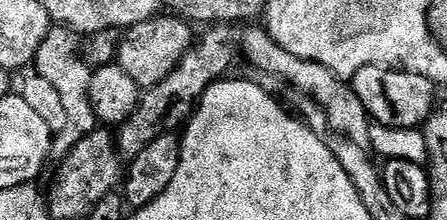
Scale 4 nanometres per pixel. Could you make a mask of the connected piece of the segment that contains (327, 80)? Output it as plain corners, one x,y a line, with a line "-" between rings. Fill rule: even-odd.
246,27
243,33
240,33
240,53
246,56
256,68
264,73
271,73
274,77
279,77
282,81
287,81
290,85
295,85
302,92
303,98
309,99
317,103
326,112
326,124
333,132
340,137
347,137
349,141
354,141
357,145
365,146
370,139
370,126
372,124
370,116
366,114
364,103
360,103
360,99
356,95
356,91
343,78
336,76
332,71
328,71
328,67
324,67
320,63
312,63
308,59
300,59
296,55
292,55
292,51
284,51
284,47
280,47
280,43
276,43
266,32
265,28
250,29
254,27

